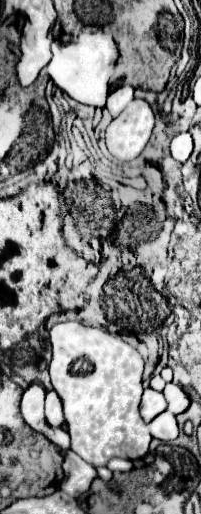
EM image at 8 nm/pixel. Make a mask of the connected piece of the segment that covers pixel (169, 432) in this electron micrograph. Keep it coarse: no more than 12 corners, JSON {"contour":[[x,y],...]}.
{"contour":[[159,413],[147,427],[155,439],[179,435],[175,415]]}

